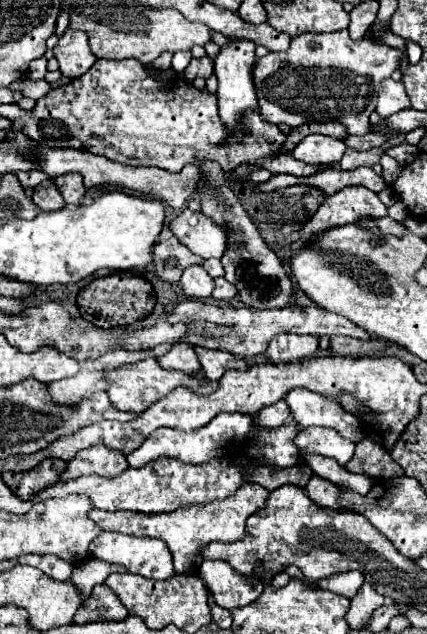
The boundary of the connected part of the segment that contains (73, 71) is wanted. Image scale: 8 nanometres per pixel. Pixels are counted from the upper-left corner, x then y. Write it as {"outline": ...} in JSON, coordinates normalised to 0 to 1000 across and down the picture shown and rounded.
{"outline":[[[166,44],[138,60],[138,69],[124,76],[124,85],[138,98],[138,114],[157,123],[194,120],[227,95],[208,79],[204,54]]]}

